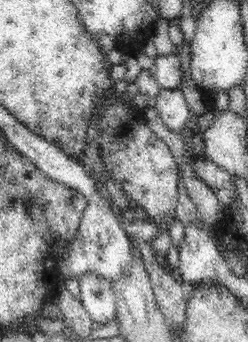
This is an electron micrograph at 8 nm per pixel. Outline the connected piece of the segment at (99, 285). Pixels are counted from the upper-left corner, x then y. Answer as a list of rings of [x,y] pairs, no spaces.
[[[87,272],[80,276],[80,293],[80,302],[91,315],[94,326],[103,326],[116,318],[116,298],[109,280],[94,275],[93,272]]]

